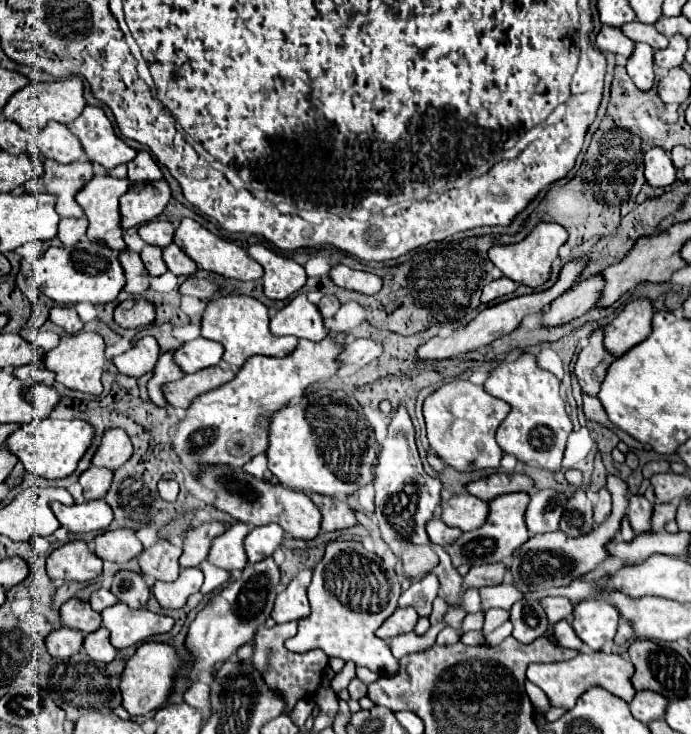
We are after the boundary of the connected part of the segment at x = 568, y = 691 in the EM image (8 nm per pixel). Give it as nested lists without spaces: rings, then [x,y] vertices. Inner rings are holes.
[[[604,651],[580,653],[578,657],[574,657],[570,661],[562,661],[562,663],[532,663],[532,665],[528,665],[526,675],[528,675],[528,681],[538,685],[548,695],[552,707],[572,709],[576,705],[576,699],[582,695],[582,691],[586,691],[592,685],[602,685],[604,689],[608,689],[610,693],[614,693],[616,697],[620,697],[628,703],[636,695],[636,689],[632,685],[632,675],[634,675],[632,663],[614,653],[606,655]]]

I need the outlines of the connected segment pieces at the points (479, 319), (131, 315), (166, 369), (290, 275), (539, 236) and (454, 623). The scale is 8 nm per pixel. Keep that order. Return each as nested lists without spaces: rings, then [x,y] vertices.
[[[576,259],[576,261],[572,261],[572,263],[566,263],[566,265],[562,267],[560,275],[558,275],[558,281],[556,281],[550,289],[546,289],[546,291],[536,291],[536,293],[530,293],[530,295],[514,297],[514,299],[502,301],[502,303],[498,303],[498,305],[486,307],[486,309],[480,311],[464,329],[456,329],[450,337],[432,337],[430,341],[426,341],[424,345],[418,347],[418,351],[416,351],[418,361],[446,361],[446,359],[452,359],[452,357],[456,357],[456,355],[466,355],[466,353],[470,353],[470,351],[482,349],[482,347],[486,347],[488,343],[492,343],[494,339],[512,333],[512,331],[520,325],[520,321],[522,321],[524,315],[542,311],[542,309],[544,309],[546,305],[550,305],[556,297],[560,297],[564,291],[568,291],[568,289],[576,283],[580,271],[584,269],[584,263],[586,263],[586,259]]]
[[[142,297],[126,299],[114,309],[114,321],[124,329],[146,327],[154,321],[154,305]]]
[[[174,349],[166,351],[160,355],[158,359],[158,365],[156,365],[156,371],[152,375],[152,379],[148,381],[148,395],[150,395],[150,401],[158,407],[168,407],[168,401],[164,399],[164,393],[162,393],[162,387],[166,383],[172,383],[172,381],[178,381],[182,379],[186,373],[174,363]]]
[[[252,245],[248,255],[264,267],[264,295],[268,299],[286,299],[306,283],[304,267],[294,259],[282,257],[264,245]]]
[[[540,221],[528,237],[524,237],[520,243],[508,243],[508,245],[494,245],[488,251],[490,261],[512,281],[518,281],[528,287],[540,287],[550,277],[552,261],[558,257],[558,249],[568,241],[568,233],[562,225],[556,223],[544,223]]]
[[[450,607],[450,609],[448,609],[448,613],[444,615],[444,621],[446,621],[450,627],[454,627],[458,633],[462,633],[462,619],[464,619],[464,617],[466,617],[466,613],[464,613],[464,611]]]

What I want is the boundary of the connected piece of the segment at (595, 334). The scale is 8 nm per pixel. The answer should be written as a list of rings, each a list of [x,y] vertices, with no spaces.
[[[604,329],[592,331],[588,345],[580,351],[576,367],[574,367],[574,373],[576,373],[578,383],[582,385],[584,393],[596,397],[600,383],[604,381],[606,369],[612,365],[614,359],[616,357],[610,351],[606,351],[606,347],[604,347]]]

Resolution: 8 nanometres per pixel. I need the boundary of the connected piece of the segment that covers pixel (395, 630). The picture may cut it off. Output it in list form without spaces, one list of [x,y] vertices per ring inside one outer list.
[[[398,607],[398,609],[382,623],[382,627],[376,631],[376,637],[384,639],[384,641],[390,641],[390,639],[396,637],[396,635],[414,631],[416,621],[418,621],[418,613],[416,613],[412,607],[406,607],[406,609]]]

